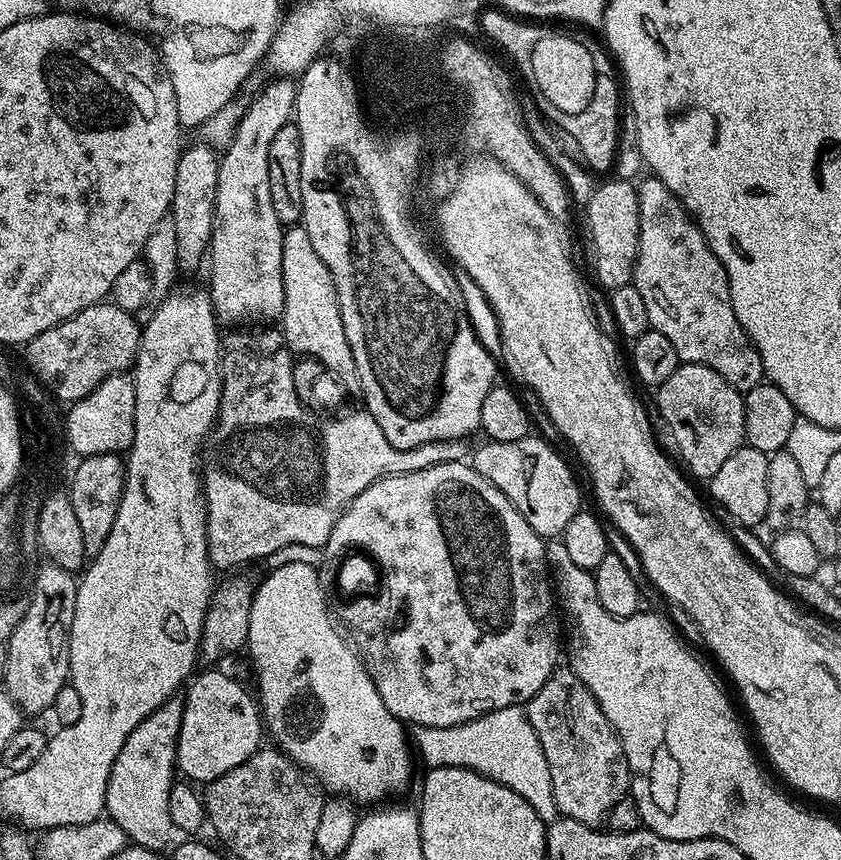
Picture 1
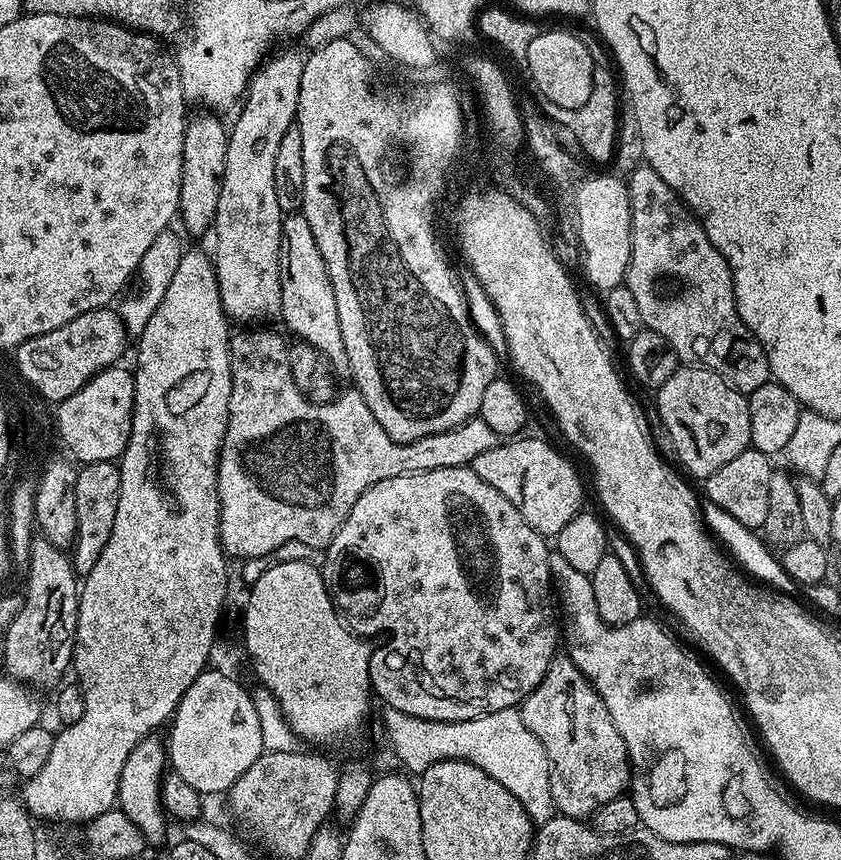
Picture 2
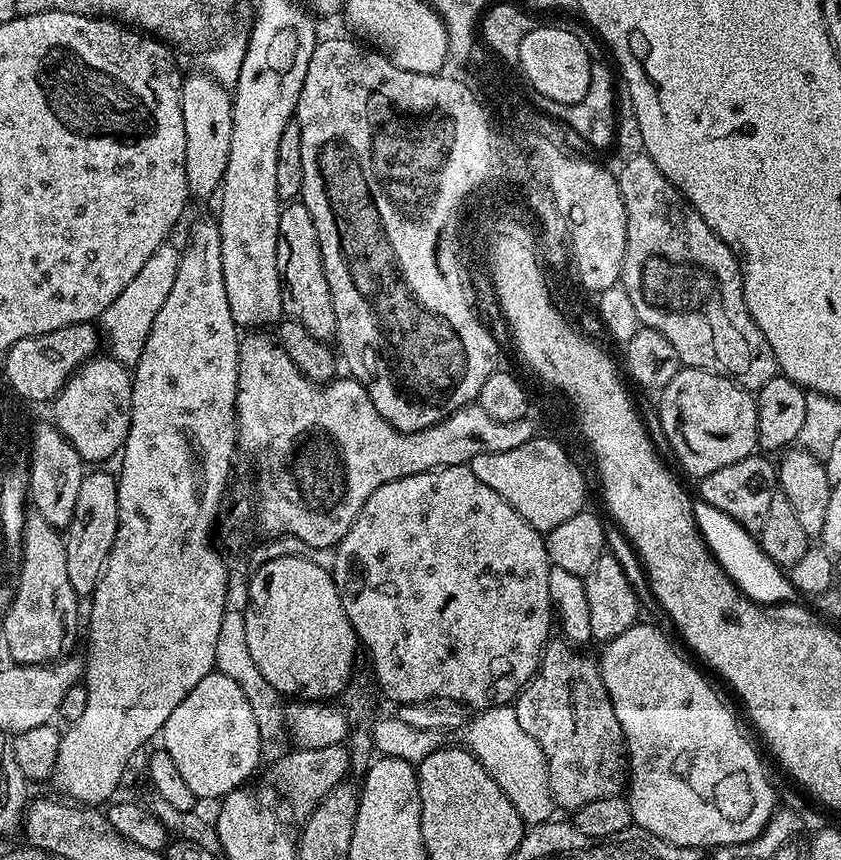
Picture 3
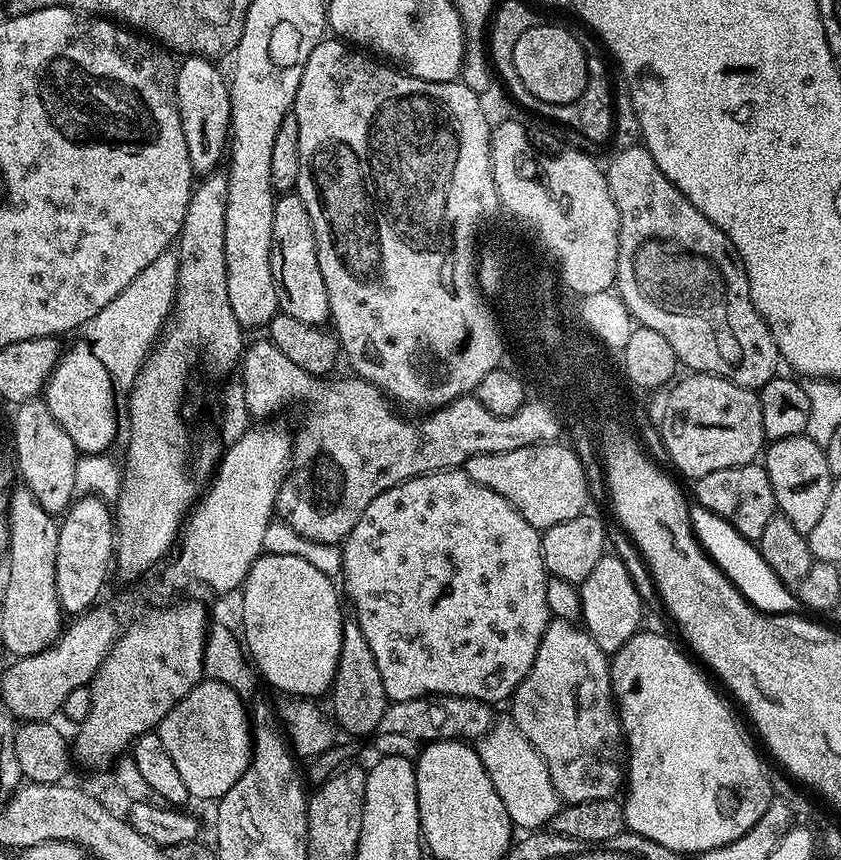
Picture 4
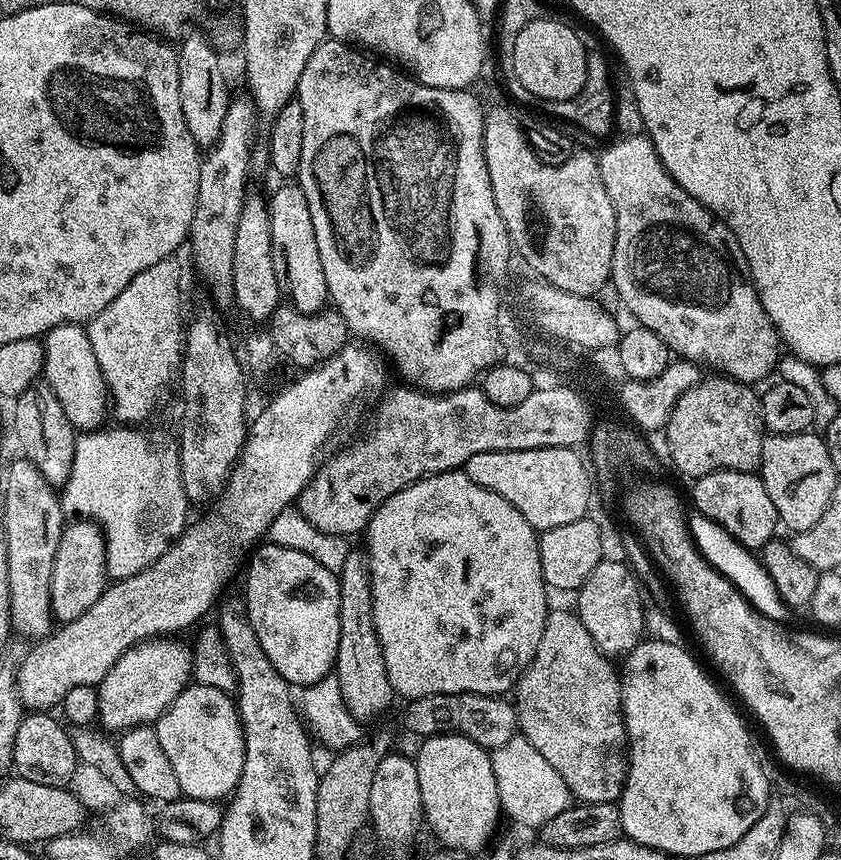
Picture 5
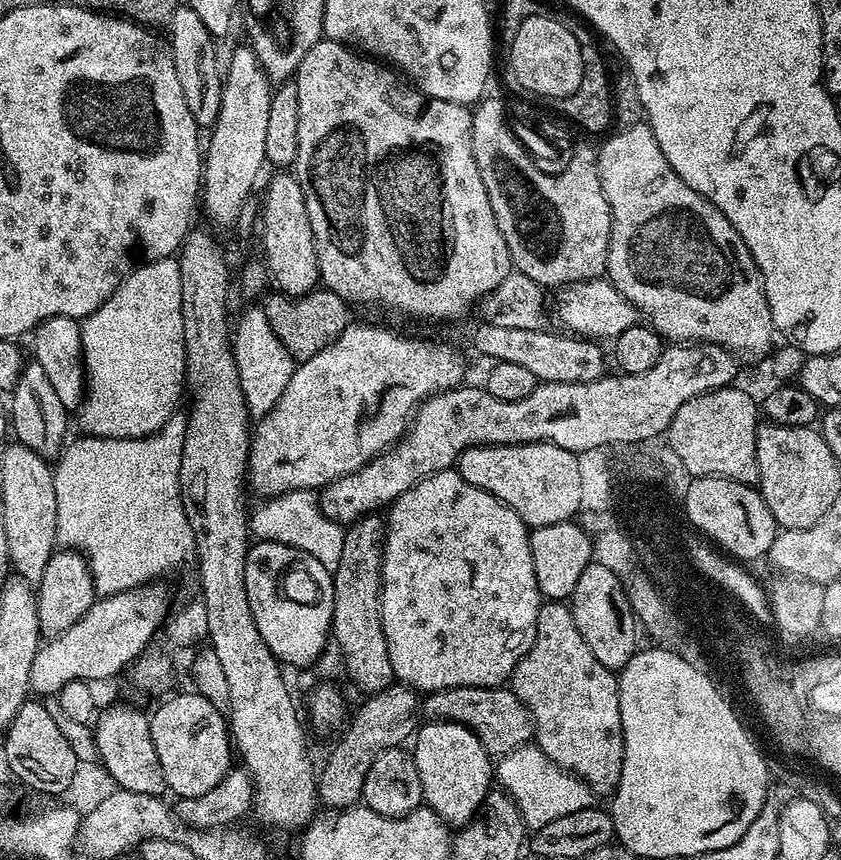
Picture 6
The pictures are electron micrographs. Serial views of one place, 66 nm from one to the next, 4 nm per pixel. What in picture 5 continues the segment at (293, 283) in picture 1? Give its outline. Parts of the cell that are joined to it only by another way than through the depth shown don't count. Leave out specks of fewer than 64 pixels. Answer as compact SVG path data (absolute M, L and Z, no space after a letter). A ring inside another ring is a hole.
M284 182L267 201L272 239L274 274L283 295L291 307L299 312L319 312L329 303L326 274L322 274L322 258L318 254L318 238L314 238L314 218L310 218L310 205L299 183Z

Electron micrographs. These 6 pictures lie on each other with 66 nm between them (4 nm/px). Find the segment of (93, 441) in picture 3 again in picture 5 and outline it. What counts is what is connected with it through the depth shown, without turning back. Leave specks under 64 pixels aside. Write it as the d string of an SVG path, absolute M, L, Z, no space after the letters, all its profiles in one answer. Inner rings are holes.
M59 324L45 332L43 379L54 390L54 398L62 402L62 414L81 433L94 432L110 412L108 383L102 378L98 358L94 358L94 346L90 346L88 330L84 324Z

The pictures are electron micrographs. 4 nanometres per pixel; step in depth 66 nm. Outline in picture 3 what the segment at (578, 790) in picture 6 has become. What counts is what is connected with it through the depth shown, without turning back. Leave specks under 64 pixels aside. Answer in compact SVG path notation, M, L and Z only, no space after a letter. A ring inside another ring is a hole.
M515 707L486 708L473 716L476 717L467 721L463 733L463 743L468 751L482 762L486 774L498 782L502 794L514 802L514 810L518 810L525 825L548 823L557 811L556 800L550 790L548 759L542 754L542 746L522 730Z

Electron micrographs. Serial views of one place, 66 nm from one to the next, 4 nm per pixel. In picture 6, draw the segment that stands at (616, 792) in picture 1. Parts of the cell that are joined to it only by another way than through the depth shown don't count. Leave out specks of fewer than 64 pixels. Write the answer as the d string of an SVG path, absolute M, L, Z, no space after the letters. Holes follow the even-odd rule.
M541 603L536 623L536 641L512 671L510 687L532 716L536 747L541 748L559 768L584 781L593 793L615 793L622 778L624 761L618 676L613 669L602 666L602 662L594 658L590 646L586 646L586 638L582 638L582 634L578 634L578 626L574 626L572 610L567 603Z

